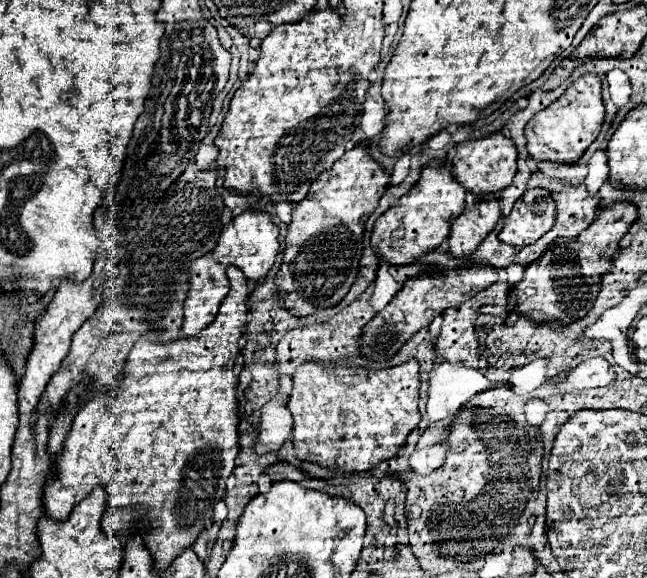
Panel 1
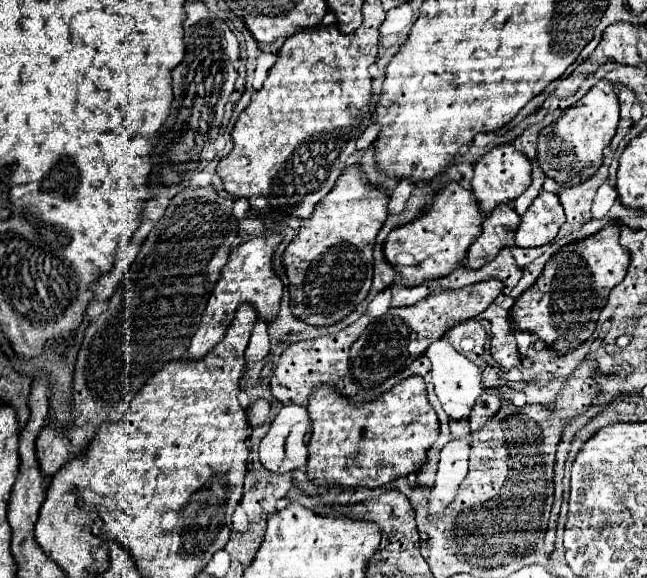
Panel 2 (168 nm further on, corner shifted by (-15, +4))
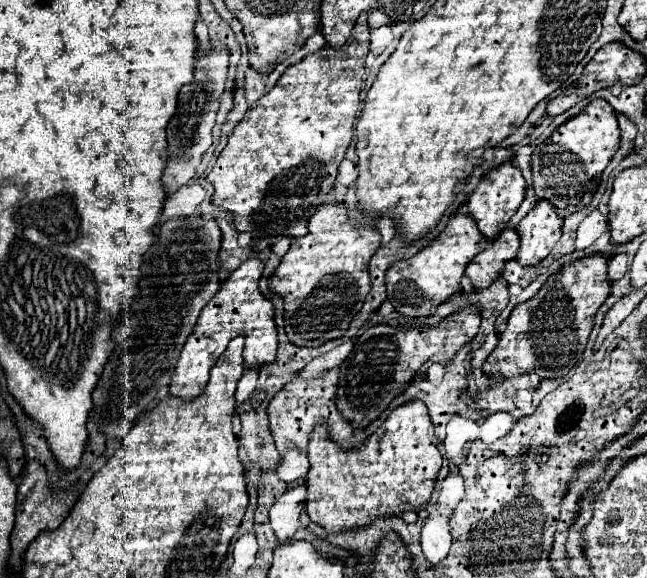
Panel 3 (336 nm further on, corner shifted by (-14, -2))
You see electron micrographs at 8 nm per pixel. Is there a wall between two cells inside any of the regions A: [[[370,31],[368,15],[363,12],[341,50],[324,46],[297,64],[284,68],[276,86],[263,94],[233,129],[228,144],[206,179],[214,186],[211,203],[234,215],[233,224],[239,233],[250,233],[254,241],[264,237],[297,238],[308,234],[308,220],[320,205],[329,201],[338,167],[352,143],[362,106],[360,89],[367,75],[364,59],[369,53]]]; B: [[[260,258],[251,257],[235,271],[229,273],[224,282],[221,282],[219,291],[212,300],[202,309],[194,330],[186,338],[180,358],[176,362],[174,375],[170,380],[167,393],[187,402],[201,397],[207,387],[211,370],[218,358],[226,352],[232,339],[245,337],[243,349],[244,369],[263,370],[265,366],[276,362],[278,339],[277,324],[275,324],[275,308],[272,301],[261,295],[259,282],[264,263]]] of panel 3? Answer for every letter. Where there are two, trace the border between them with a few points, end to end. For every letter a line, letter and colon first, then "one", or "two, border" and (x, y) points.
A: one
B: one

